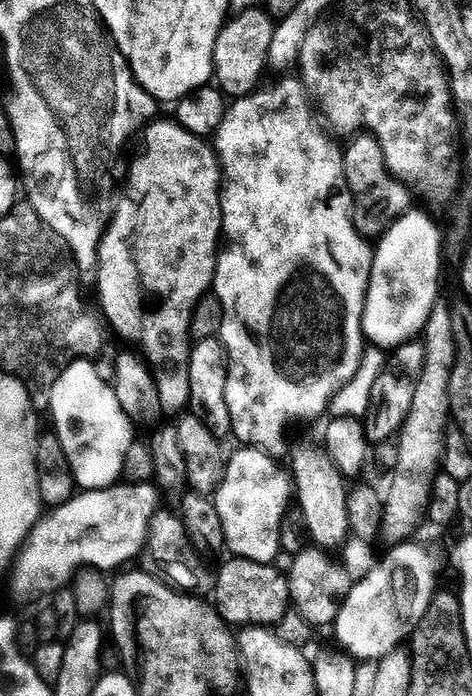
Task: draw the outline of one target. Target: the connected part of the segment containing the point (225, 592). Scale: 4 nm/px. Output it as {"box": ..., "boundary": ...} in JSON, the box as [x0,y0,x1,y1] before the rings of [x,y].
{"box":[214,555,290,626],"boundary":[[[229,555],[227,559],[228,561],[214,572],[214,607],[217,614],[229,626],[274,626],[282,618],[282,614],[290,610],[287,575],[281,569],[279,572],[275,563],[263,564],[234,555]]]}

